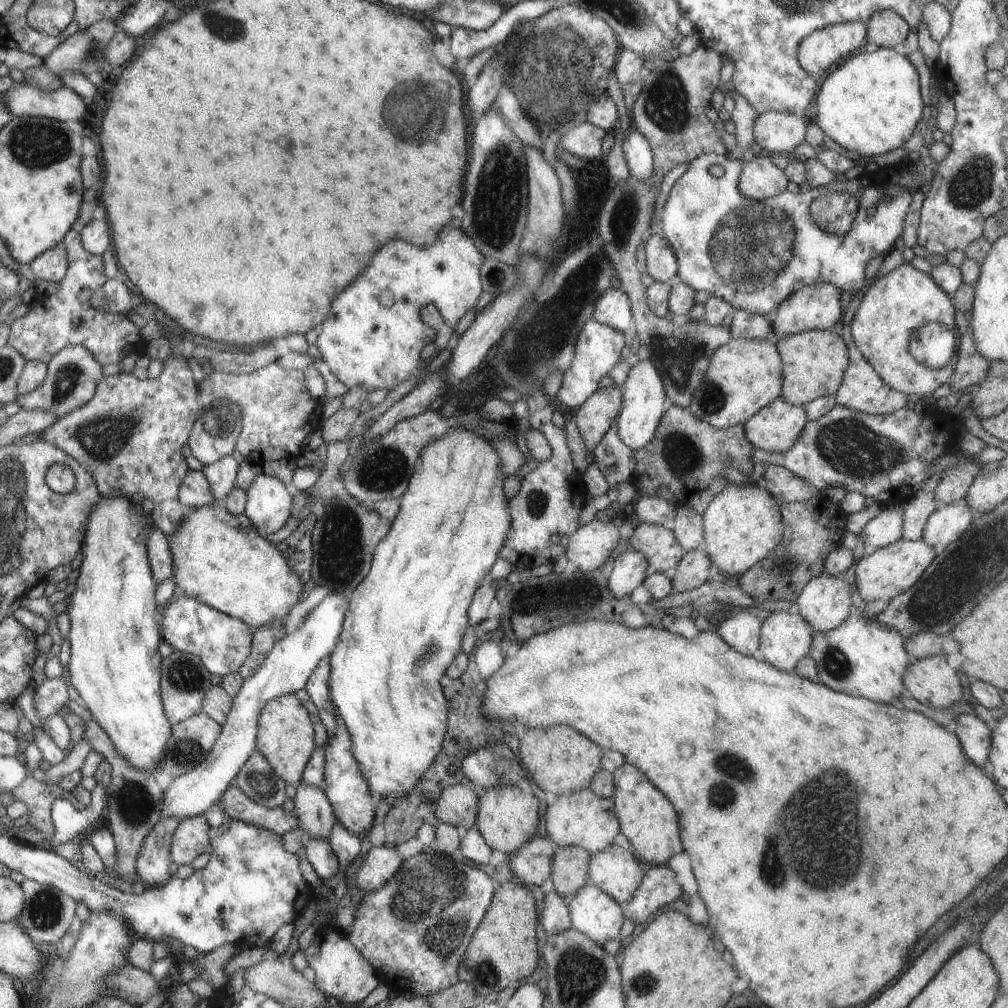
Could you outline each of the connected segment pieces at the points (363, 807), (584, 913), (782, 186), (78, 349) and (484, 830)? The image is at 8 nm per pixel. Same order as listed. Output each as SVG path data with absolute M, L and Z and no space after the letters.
M336 717L337 736L325 745L326 766L324 766L324 781L326 786L322 789L326 799L330 802L335 816L344 828L348 828L352 835L363 838L372 830L374 826L374 818L376 818L376 810L379 806L378 799L368 792L368 784L360 772L358 762L354 760L352 752L350 752L350 744L346 744L346 726L340 718Z
M585 885L569 900L568 910L572 927L602 947L608 940L617 939L624 920L623 909L610 896L593 885Z
M761 153L750 162L744 162L738 185L742 195L763 200L787 190L788 182L786 174L772 162L770 155Z
M79 345L66 346L46 364L46 367L47 376L44 382L36 390L22 394L13 401L20 405L21 411L52 410L56 414L56 420L60 420L72 410L88 404L94 398L96 386L103 378L103 366L84 346Z
M496 786L490 790L478 792L478 814L474 826L492 851L512 855L524 847L536 834L541 818L539 800L532 794L526 794L515 786Z

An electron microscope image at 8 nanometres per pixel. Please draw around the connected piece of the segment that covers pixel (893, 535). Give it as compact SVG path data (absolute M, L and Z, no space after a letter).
M900 504L882 506L880 514L870 520L860 532L862 544L878 549L897 542L903 534L903 514L904 509Z

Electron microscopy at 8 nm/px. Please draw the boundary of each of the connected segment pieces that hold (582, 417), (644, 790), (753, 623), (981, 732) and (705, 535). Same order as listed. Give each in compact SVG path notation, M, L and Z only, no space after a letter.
M612 385L594 392L576 410L573 422L576 422L587 453L594 452L594 448L610 430L610 426L616 422L622 400L622 390Z
M626 762L612 773L614 794L612 794L612 810L620 825L621 833L630 843L631 852L644 863L666 865L666 862L682 852L682 844L678 838L678 814L670 800L656 792L656 788L646 780L644 774L636 766Z
M740 612L726 618L716 628L717 636L730 648L753 655L759 649L760 620L750 612Z
M962 714L956 718L956 736L960 738L962 750L976 766L984 766L990 752L992 732L986 722L972 714Z
M759 483L728 484L712 498L703 514L676 505L676 515L669 527L684 551L701 548L721 572L738 577L782 542L784 526L779 504Z

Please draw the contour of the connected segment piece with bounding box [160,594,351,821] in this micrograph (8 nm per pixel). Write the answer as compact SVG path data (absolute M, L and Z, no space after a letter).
M330 594L318 605L313 606L304 616L303 623L284 638L276 641L270 652L264 658L260 667L244 679L238 694L232 700L232 708L228 712L226 721L221 725L222 732L216 738L214 746L210 748L206 760L193 770L175 779L170 788L164 791L160 810L161 818L176 816L182 821L184 818L203 815L204 812L219 802L220 796L231 786L240 768L248 761L250 754L256 749L258 717L262 708L278 696L297 693L305 689L308 678L318 666L318 662L329 656L335 648L342 630L344 618L351 596L344 594Z

